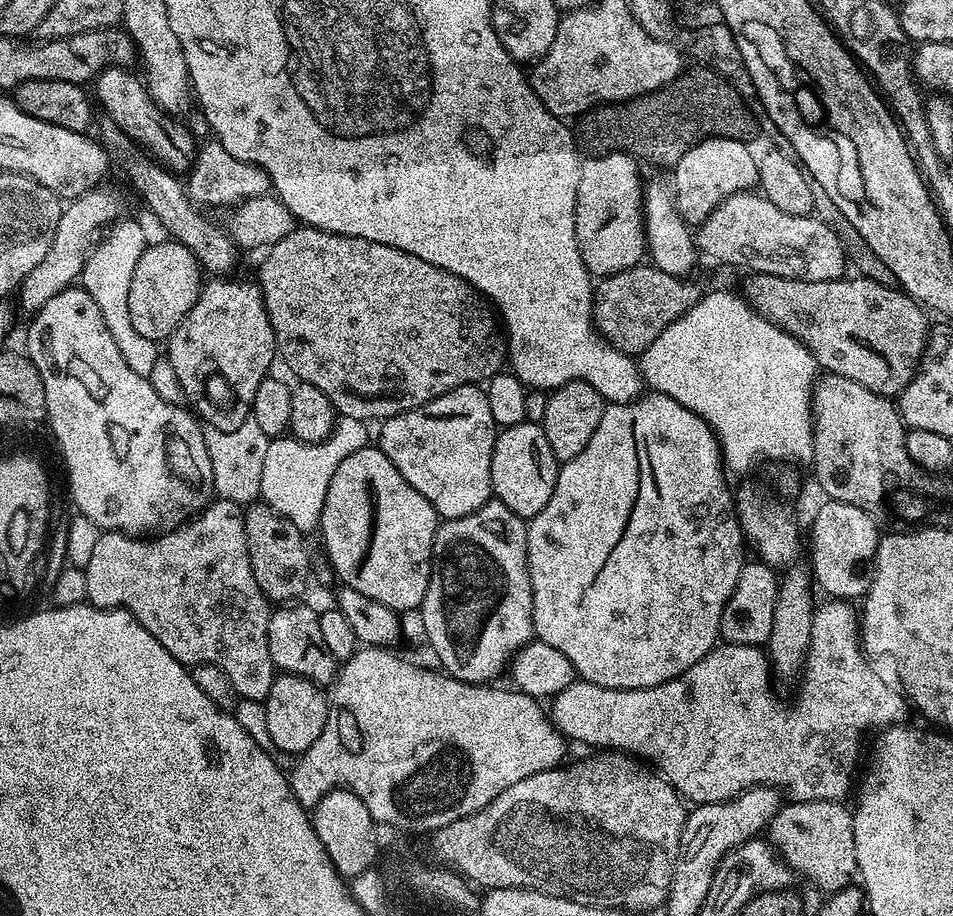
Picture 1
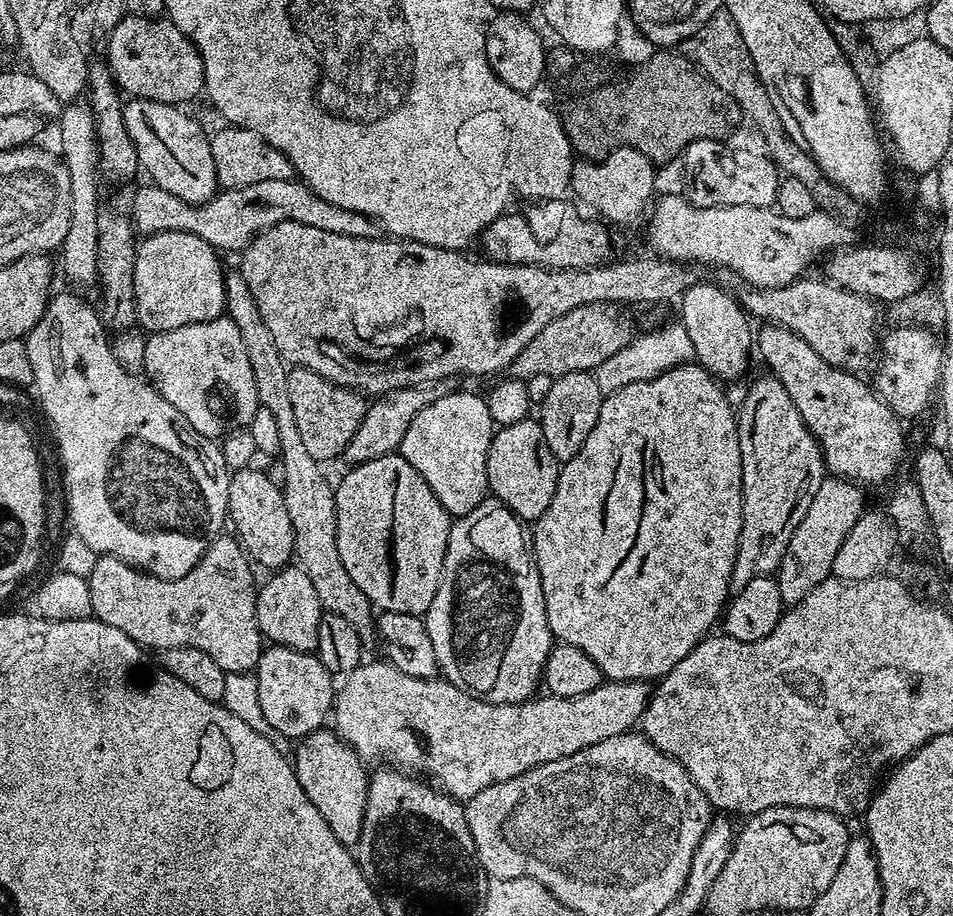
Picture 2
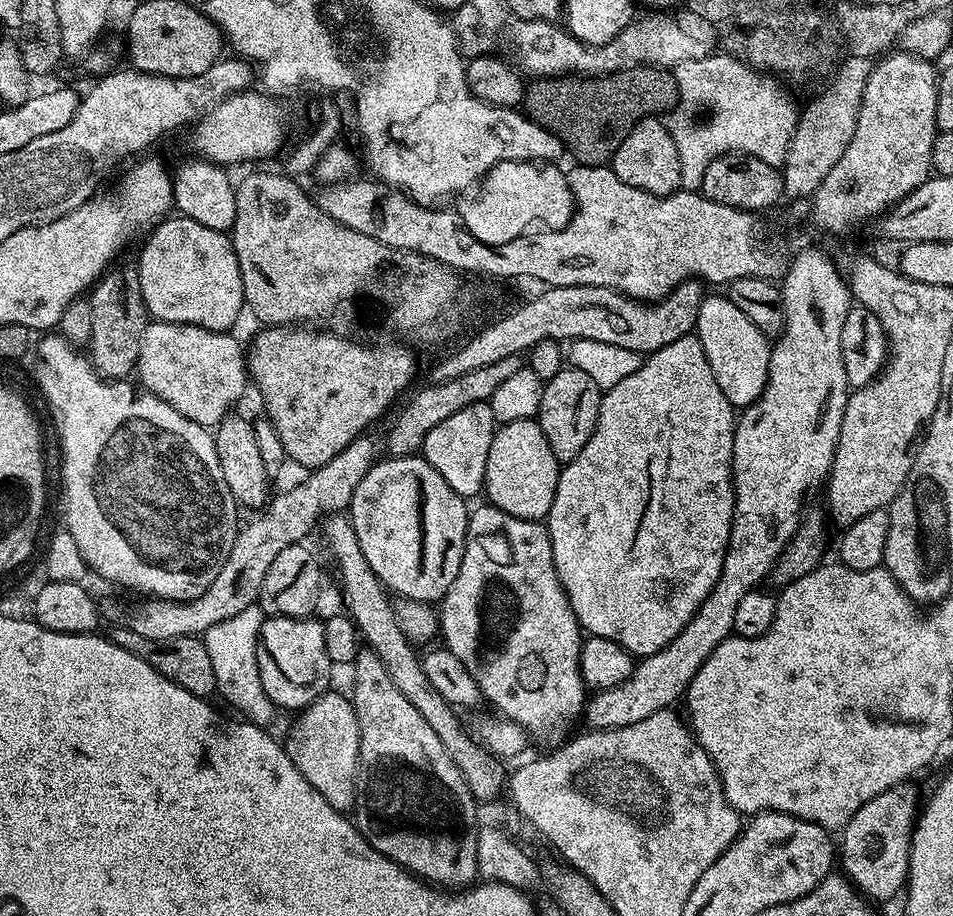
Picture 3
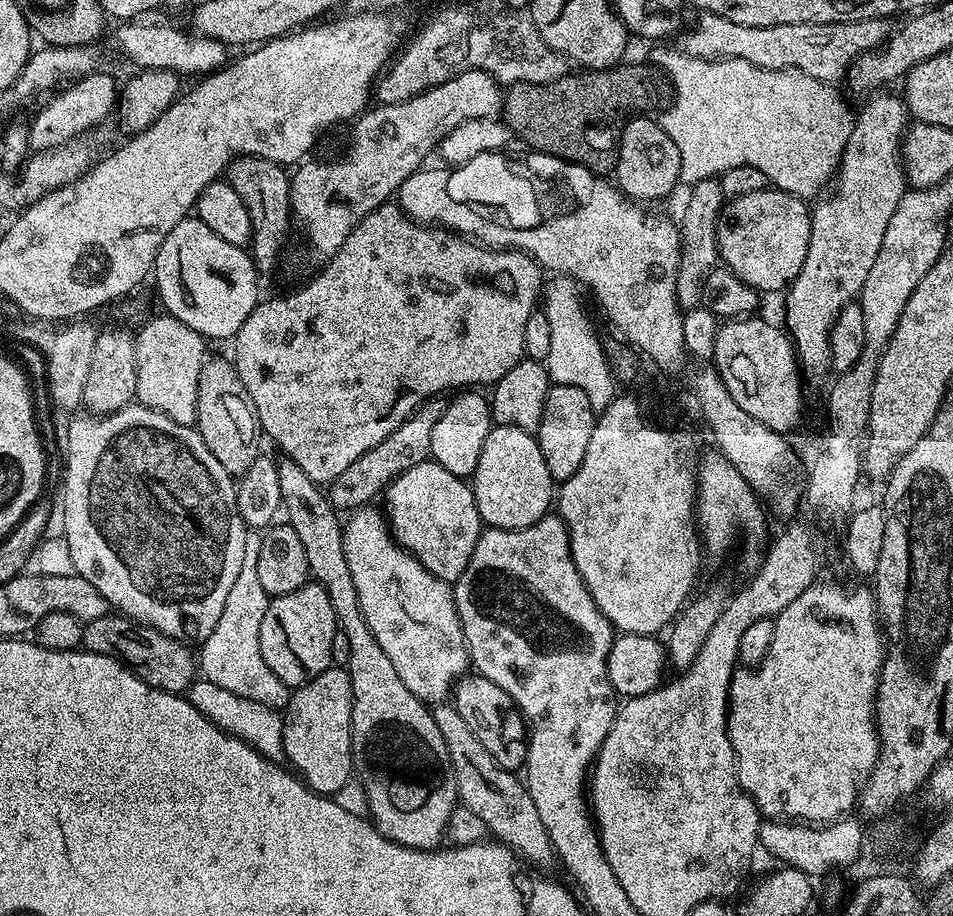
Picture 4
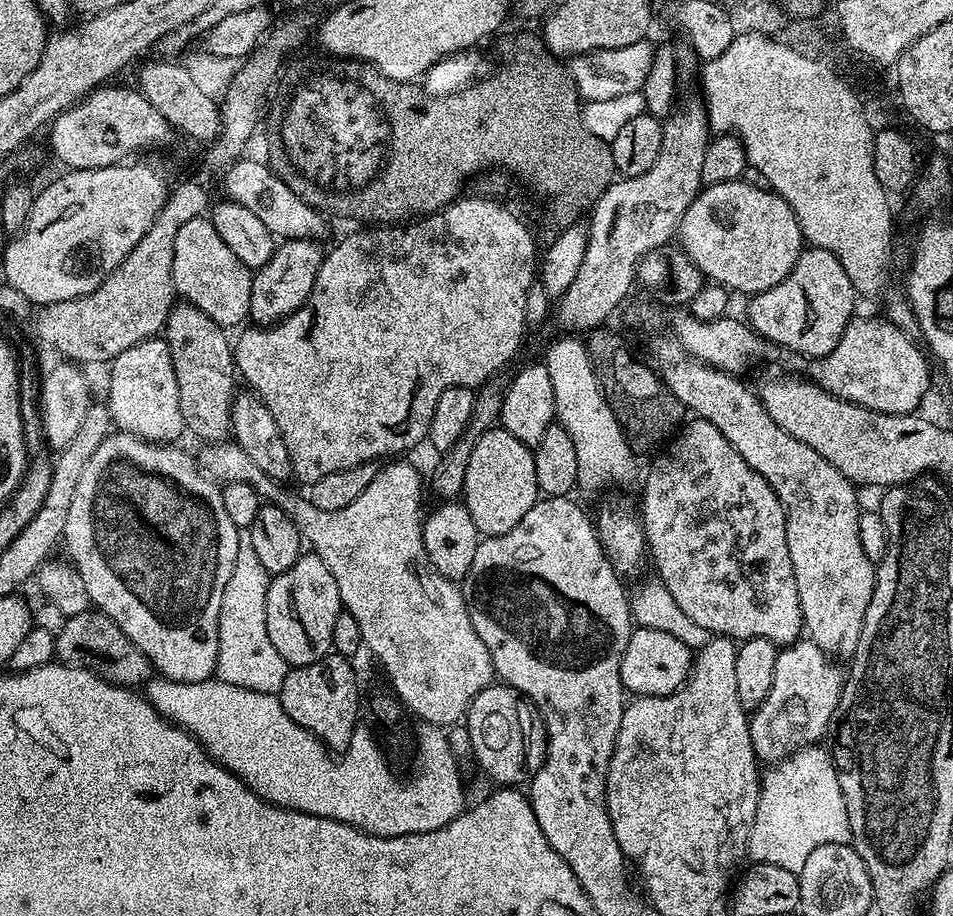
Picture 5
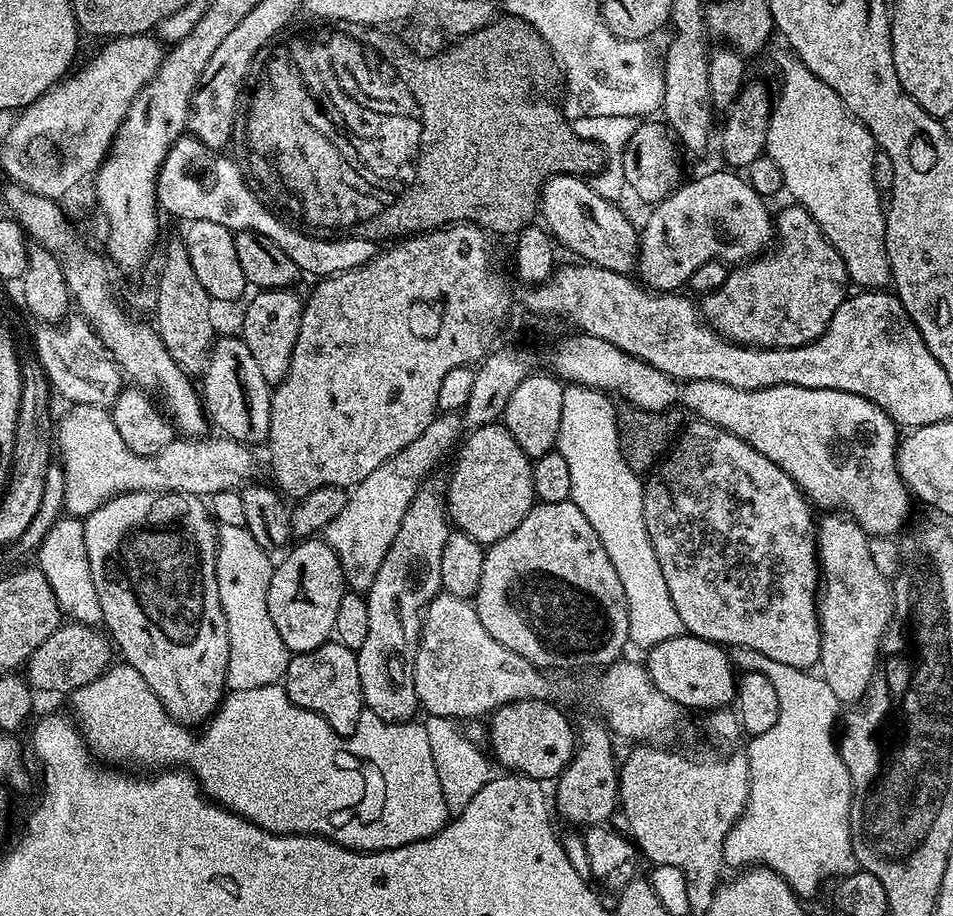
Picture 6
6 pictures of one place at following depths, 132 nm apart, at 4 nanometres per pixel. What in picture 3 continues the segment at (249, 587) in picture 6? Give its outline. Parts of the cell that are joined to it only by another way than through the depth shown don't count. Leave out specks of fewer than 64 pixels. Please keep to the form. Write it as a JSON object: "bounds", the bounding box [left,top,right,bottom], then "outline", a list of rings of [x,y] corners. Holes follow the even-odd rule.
{"bounds":[202,603,278,726],"outline":[[[254,603],[234,614],[234,618],[226,618],[202,633],[206,651],[210,654],[210,663],[214,665],[216,692],[224,695],[225,702],[233,704],[247,723],[261,726],[268,726],[278,715],[276,705],[270,702],[266,690],[262,690],[262,678],[258,674],[258,642],[265,619],[259,603]]]}

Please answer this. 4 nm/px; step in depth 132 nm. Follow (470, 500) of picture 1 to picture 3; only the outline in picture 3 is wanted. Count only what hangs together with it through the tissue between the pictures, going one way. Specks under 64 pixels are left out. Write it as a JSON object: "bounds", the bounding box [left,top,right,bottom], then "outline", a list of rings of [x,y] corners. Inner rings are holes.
{"bounds":[422,402,498,498],"outline":[[[487,402],[466,406],[466,410],[458,410],[458,414],[450,414],[446,422],[438,422],[430,434],[426,434],[426,442],[422,449],[425,460],[446,478],[446,486],[454,490],[454,494],[465,498],[480,496],[484,490],[486,478],[486,458],[490,454],[490,442],[494,438],[498,425]]]}

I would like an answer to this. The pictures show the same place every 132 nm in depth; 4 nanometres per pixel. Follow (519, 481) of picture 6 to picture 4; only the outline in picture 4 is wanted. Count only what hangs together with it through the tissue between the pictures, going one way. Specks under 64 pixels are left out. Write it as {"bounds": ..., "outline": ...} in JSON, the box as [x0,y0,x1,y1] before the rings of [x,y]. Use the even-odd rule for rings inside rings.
{"bounds":[470,424,554,530],"outline":[[[496,424],[490,430],[486,442],[482,442],[482,454],[478,454],[478,466],[472,472],[470,483],[480,519],[490,528],[522,530],[526,526],[534,526],[534,522],[549,515],[551,508],[548,507],[554,504],[554,481],[546,467],[546,458],[542,458],[535,435],[518,426]]]}

